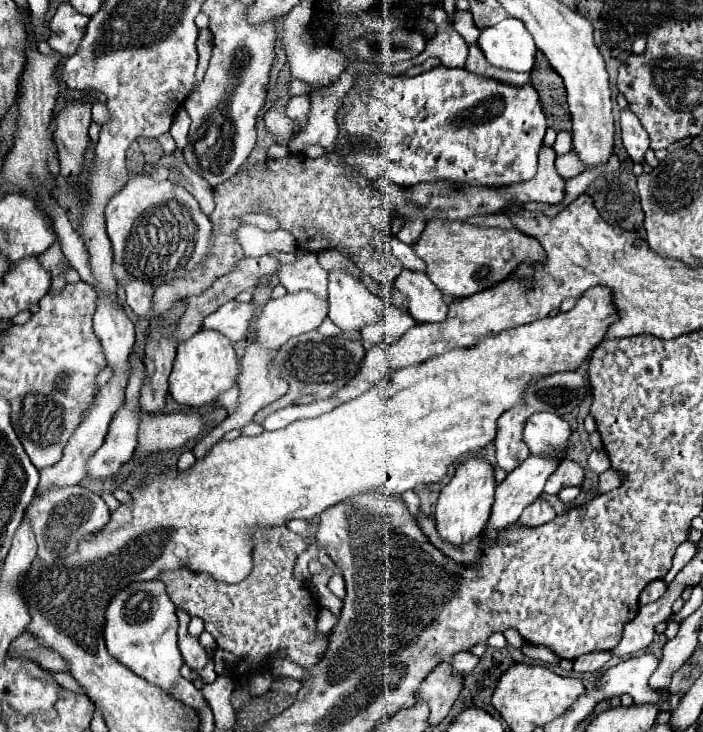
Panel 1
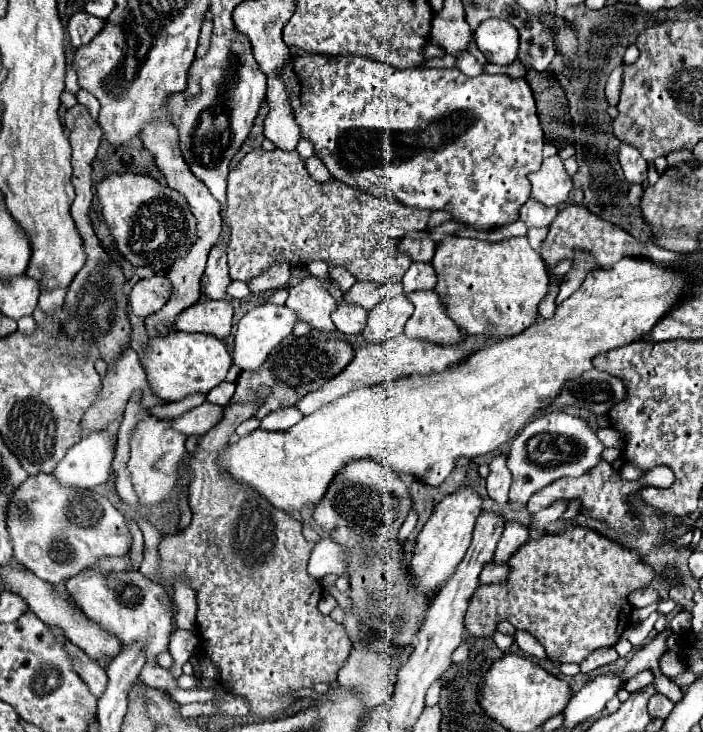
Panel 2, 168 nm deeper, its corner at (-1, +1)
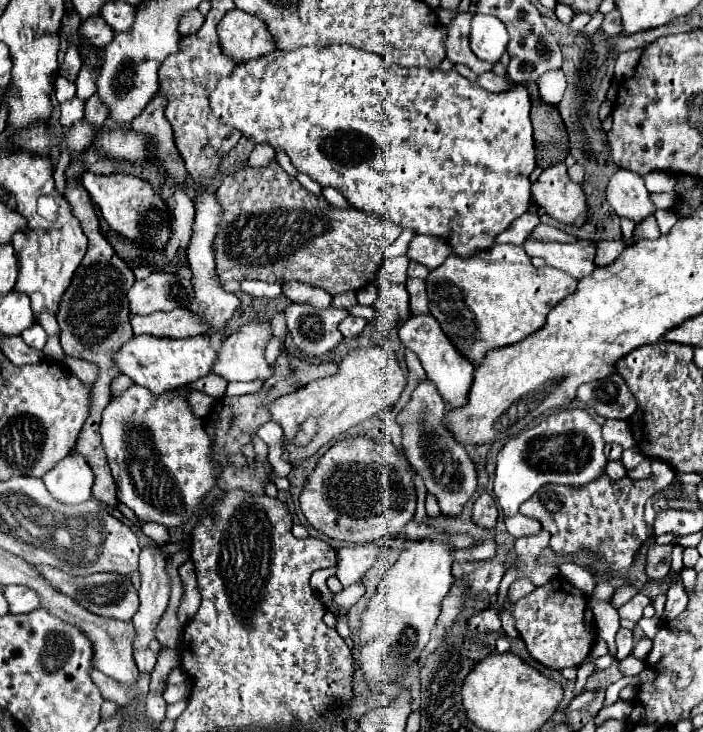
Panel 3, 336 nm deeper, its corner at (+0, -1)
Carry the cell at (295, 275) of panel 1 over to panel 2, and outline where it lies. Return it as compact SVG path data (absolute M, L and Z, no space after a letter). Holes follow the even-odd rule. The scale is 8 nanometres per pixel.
M308 274L302 280L296 280L290 284L286 306L296 310L300 314L302 322L310 322L318 332L330 332L334 330L334 322L330 318L336 300L328 292L328 282L322 282L320 278Z

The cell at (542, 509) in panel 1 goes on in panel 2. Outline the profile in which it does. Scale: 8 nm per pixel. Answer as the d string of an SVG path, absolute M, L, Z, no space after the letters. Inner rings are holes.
M508 522L506 530L498 542L496 554L494 554L494 562L496 564L506 564L508 558L530 540L530 528L526 524L520 522Z

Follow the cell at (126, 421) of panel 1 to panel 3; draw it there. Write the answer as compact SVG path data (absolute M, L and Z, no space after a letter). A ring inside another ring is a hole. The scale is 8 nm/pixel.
M69 454L43 476L43 482L55 500L63 504L79 504L91 498L93 474L85 458Z

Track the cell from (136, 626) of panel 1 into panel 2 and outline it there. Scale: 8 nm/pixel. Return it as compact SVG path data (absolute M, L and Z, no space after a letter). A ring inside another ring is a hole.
M80 572L78 576L68 580L68 590L72 594L72 600L80 606L80 610L94 620L102 630L116 636L122 644L122 650L132 646L134 642L140 642L140 648L146 654L148 664L158 664L158 654L168 650L170 644L170 598L166 590L142 576L140 572L118 572L102 576L102 574L86 574Z

